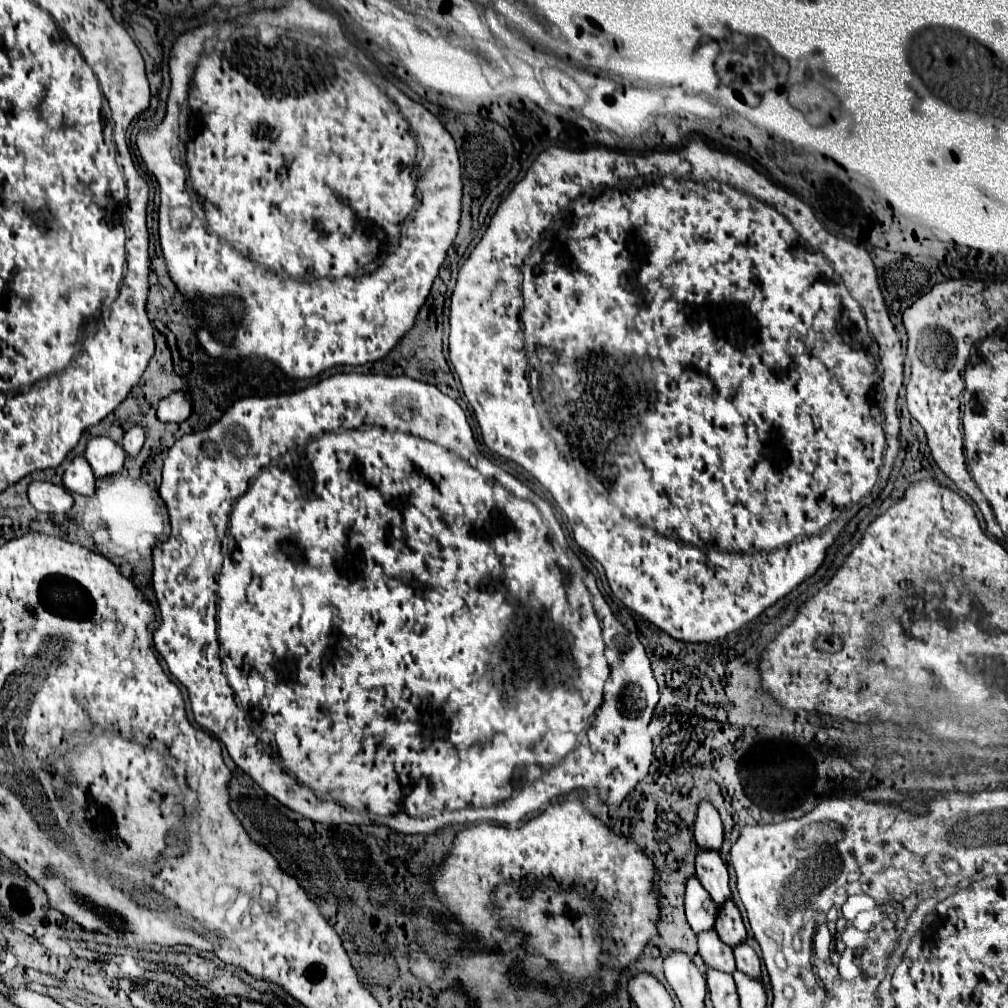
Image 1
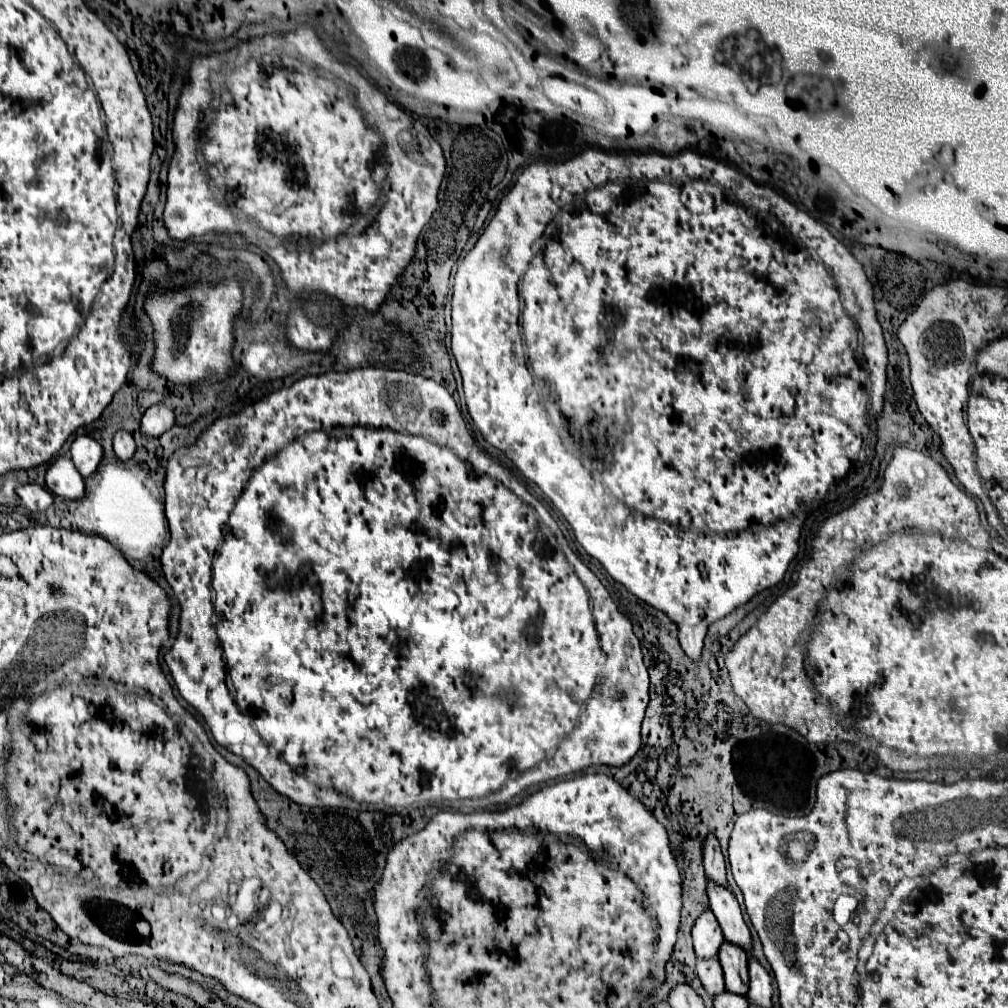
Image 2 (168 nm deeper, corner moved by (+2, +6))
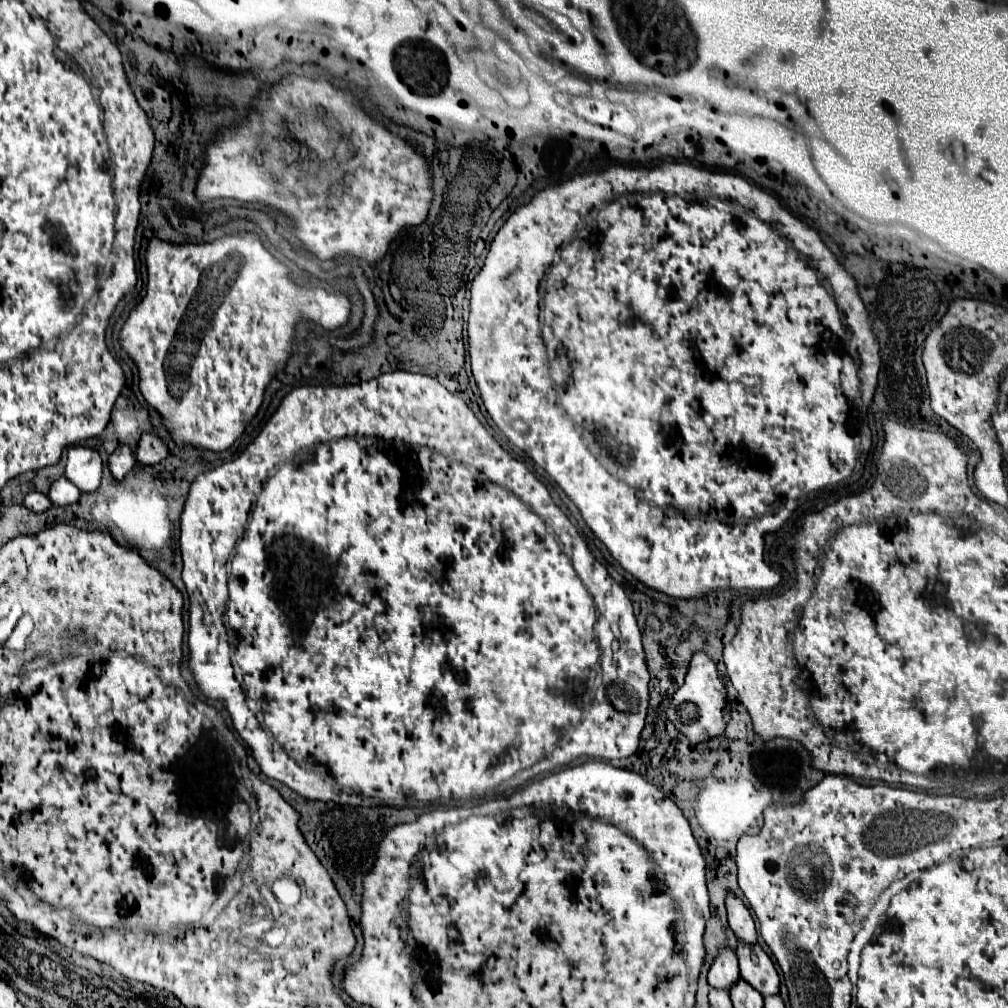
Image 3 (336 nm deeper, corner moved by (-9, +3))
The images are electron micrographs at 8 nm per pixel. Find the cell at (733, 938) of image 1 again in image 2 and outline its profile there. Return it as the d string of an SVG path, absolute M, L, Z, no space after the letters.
M723 941L719 949L719 961L725 973L725 989L745 995L749 991L747 953L743 949L737 949L737 945L729 945L727 941Z

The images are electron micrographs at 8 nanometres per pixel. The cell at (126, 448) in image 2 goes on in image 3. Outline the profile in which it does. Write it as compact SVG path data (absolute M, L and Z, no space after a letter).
M128 446L116 448L108 458L108 470L114 480L122 480L132 470L134 464L136 464L136 458Z

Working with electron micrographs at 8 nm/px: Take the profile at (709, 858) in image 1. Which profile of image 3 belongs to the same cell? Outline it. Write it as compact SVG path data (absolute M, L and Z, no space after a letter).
M738 942L736 954L740 958L740 978L744 982L756 988L762 996L778 994L778 988L780 988L778 972L772 960L768 958L768 954L758 944L748 946L748 944Z

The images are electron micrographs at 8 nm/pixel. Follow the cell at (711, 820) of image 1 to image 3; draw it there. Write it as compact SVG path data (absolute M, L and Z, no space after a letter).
M730 894L726 898L726 908L728 908L728 924L734 932L734 936L738 938L738 942L744 944L756 944L756 928L754 928L754 920L746 908L746 904L736 898L734 894Z

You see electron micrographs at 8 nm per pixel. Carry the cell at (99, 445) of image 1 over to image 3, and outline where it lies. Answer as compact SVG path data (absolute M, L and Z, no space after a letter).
M68 448L68 462L64 476L80 488L80 492L94 492L102 478L102 460L90 448Z

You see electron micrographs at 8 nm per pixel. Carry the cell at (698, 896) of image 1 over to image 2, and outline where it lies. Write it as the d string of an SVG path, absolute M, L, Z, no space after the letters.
M705 909L705 913L701 913L697 917L697 923L693 923L691 935L693 935L693 945L695 945L697 957L717 955L717 951L723 943L721 927L717 925L717 919L713 917L711 909Z

